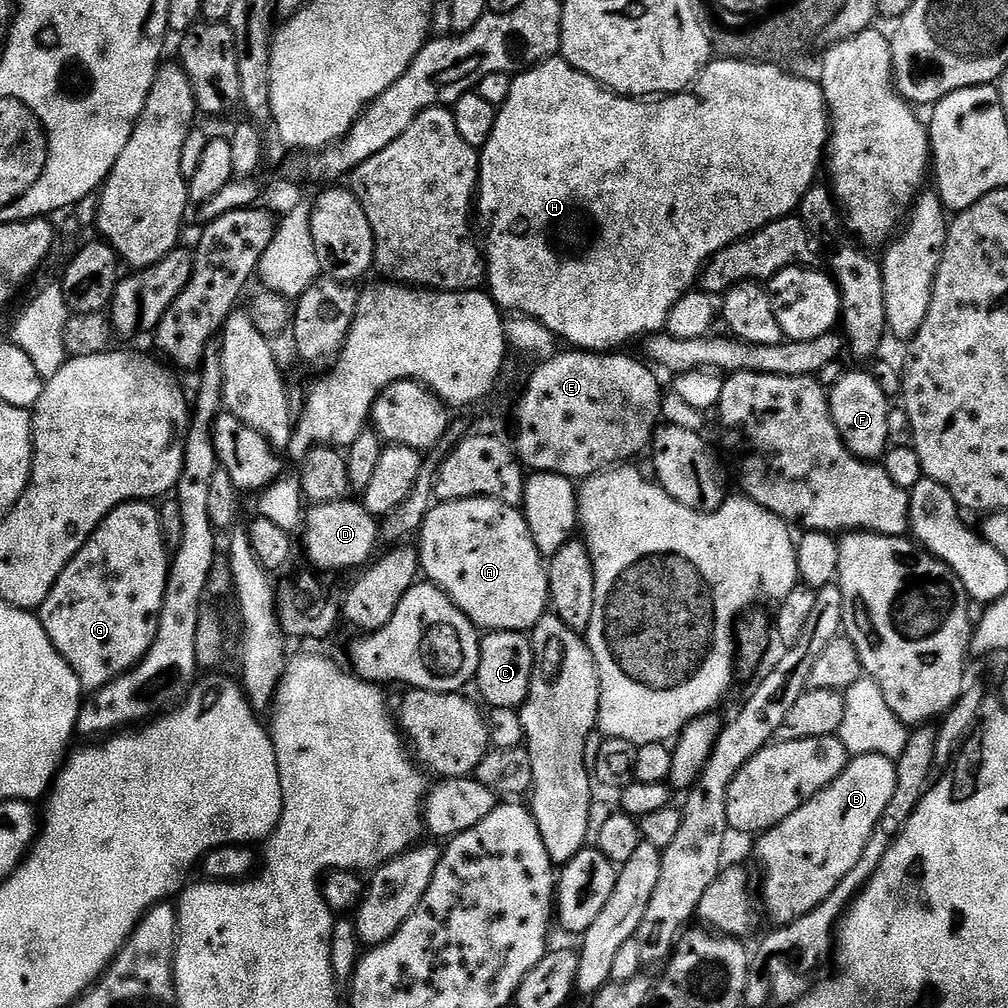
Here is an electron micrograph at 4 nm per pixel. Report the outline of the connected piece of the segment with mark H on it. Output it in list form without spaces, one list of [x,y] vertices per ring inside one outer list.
[[[549,58],[540,61],[539,64],[531,65],[519,73],[513,79],[510,86],[510,98],[506,98],[506,102],[499,105],[496,121],[494,122],[494,130],[490,130],[490,138],[484,147],[479,149],[480,154],[480,182],[478,185],[478,207],[474,212],[474,220],[484,231],[484,240],[482,236],[482,255],[486,265],[486,288],[492,297],[492,301],[496,303],[496,307],[508,314],[519,314],[521,316],[529,316],[531,320],[542,322],[542,326],[546,326],[561,341],[564,340],[565,345],[571,346],[576,350],[585,352],[598,352],[601,354],[612,354],[623,344],[628,344],[631,340],[639,341],[641,338],[647,338],[656,335],[658,332],[665,331],[668,315],[672,307],[679,302],[684,295],[693,291],[694,285],[699,281],[701,272],[704,271],[704,265],[714,255],[718,254],[718,250],[722,250],[726,246],[730,246],[736,240],[741,240],[744,236],[750,236],[753,232],[757,232],[759,228],[765,228],[770,222],[781,220],[783,216],[791,216],[799,209],[802,198],[817,183],[816,171],[821,171],[822,161],[826,156],[828,147],[828,137],[830,135],[830,117],[828,115],[828,104],[824,100],[824,91],[815,79],[799,80],[796,76],[791,76],[785,69],[778,64],[752,64],[748,60],[727,60],[725,58],[716,58],[700,71],[700,77],[696,79],[695,84],[691,88],[683,92],[673,92],[663,98],[629,98],[626,96],[618,96],[615,92],[608,91],[603,88],[597,80],[590,78],[586,74],[582,74],[574,66],[567,64],[562,58]]]

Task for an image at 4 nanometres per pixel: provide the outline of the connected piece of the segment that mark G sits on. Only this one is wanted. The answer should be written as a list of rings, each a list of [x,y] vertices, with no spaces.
[[[133,502],[115,508],[88,535],[82,550],[74,554],[66,570],[58,574],[58,582],[54,582],[54,590],[50,590],[46,602],[40,604],[38,615],[58,654],[62,654],[70,670],[78,674],[78,682],[85,693],[96,692],[123,672],[129,672],[150,650],[158,634],[162,602],[166,598],[169,563],[170,549],[162,534],[157,505]]]

